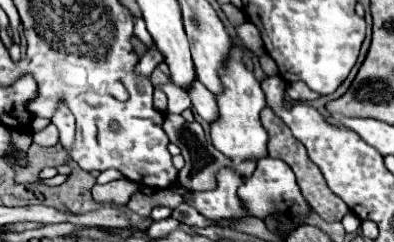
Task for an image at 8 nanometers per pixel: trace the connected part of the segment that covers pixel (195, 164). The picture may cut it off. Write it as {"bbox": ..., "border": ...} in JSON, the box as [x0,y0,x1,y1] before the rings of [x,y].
{"bbox":[163,114,233,190],"border":[[[165,114],[163,130],[167,132],[169,140],[181,148],[181,154],[185,158],[185,166],[179,172],[181,186],[185,186],[189,190],[213,190],[215,188],[215,174],[225,166],[233,166],[233,162],[227,156],[223,156],[219,150],[213,148],[213,144],[207,142],[205,132],[199,122],[187,122],[181,114]]]}

